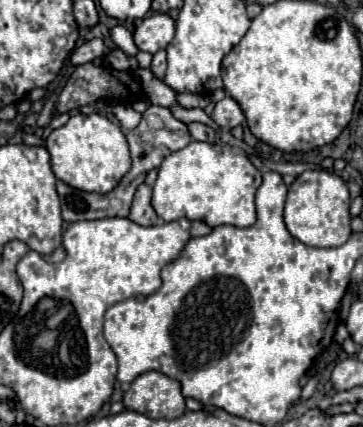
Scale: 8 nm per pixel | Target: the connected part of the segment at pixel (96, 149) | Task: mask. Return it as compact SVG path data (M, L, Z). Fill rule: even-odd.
M98 112L72 114L64 126L50 132L46 138L46 150L50 152L50 166L54 176L84 192L106 194L114 190L120 178L130 170L130 150L124 132L118 124L110 122Z

